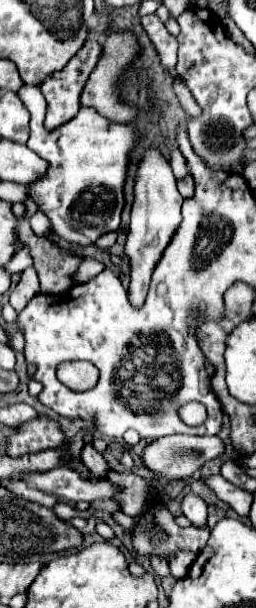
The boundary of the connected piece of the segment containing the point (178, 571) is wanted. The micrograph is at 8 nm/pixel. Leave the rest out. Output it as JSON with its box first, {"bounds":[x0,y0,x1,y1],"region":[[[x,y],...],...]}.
{"bounds":[167,550,197,580],"region":[[[177,550],[177,552],[169,554],[169,556],[167,556],[167,562],[169,562],[171,574],[173,574],[177,580],[179,580],[181,576],[185,576],[187,570],[189,570],[189,566],[193,564],[195,556],[197,556],[197,554],[193,554],[193,552],[189,552],[189,550]]]}

